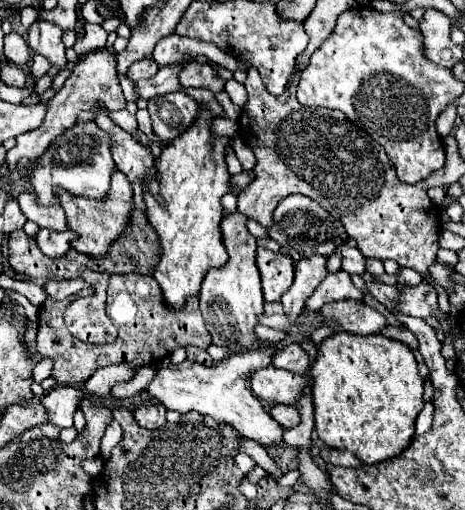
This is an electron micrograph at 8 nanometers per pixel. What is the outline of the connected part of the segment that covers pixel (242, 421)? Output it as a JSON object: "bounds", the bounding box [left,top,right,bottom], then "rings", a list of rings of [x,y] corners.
{"bounds":[146,343,284,449],"rings":[[[258,343],[256,347],[234,353],[228,359],[222,359],[210,367],[192,363],[188,359],[182,361],[180,365],[162,367],[156,371],[156,377],[146,387],[146,391],[152,395],[152,399],[160,401],[166,409],[172,409],[178,413],[198,411],[202,415],[212,417],[214,421],[218,421],[222,425],[230,425],[244,439],[256,441],[258,445],[262,445],[266,449],[276,447],[282,443],[284,429],[268,415],[268,411],[262,407],[260,399],[254,397],[254,393],[250,393],[250,389],[248,389],[250,373],[272,365],[272,359],[278,351],[278,347],[272,347],[272,345],[274,343],[262,343],[262,345]]]}

